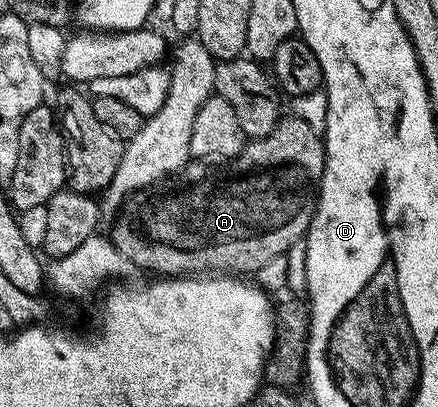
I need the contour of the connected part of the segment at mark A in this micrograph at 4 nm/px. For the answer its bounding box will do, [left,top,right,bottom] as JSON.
[111,117,325,277]

